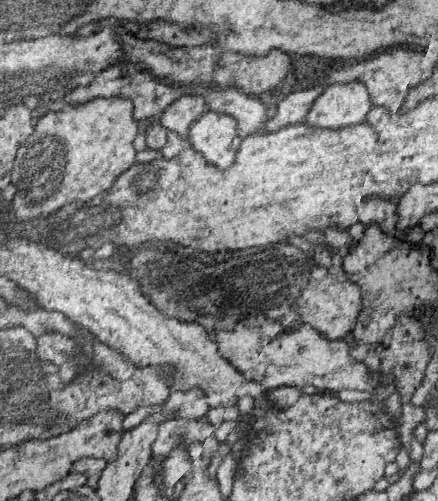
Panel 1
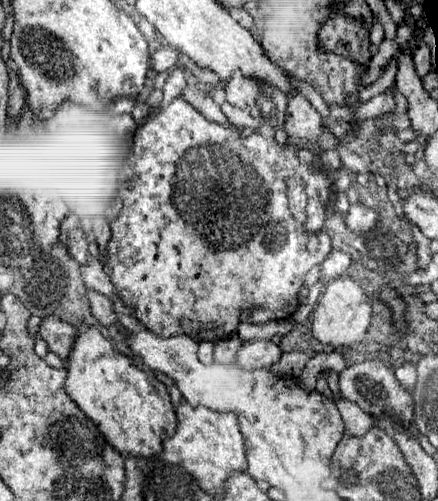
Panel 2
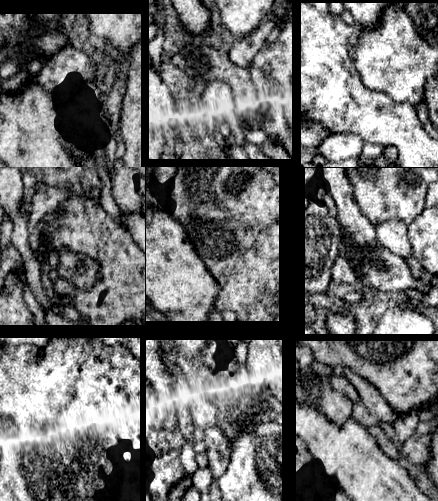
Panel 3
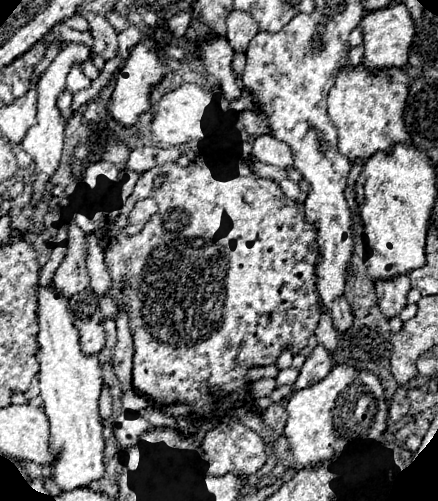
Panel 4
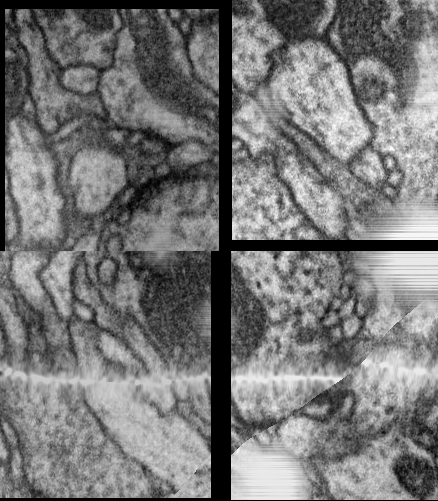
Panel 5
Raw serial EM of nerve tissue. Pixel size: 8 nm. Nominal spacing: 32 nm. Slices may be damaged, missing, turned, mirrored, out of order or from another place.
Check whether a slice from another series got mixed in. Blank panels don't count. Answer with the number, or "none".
1

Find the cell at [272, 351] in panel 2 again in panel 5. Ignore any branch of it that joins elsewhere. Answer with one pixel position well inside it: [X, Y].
[187, 154]

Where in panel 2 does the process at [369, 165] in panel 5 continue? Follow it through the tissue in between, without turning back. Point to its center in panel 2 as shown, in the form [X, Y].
[57, 335]

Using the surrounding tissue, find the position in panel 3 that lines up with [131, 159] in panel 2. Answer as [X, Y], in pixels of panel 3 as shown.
[8, 29]

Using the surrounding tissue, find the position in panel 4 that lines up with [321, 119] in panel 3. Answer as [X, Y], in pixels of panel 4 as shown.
[271, 117]

